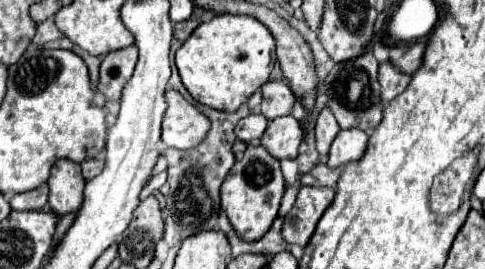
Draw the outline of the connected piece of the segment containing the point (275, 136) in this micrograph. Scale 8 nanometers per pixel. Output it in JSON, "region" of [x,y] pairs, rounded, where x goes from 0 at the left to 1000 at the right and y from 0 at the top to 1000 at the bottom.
{"region":[[[579,431],[555,454],[538,543],[571,595],[584,587],[612,587],[616,543],[625,528],[625,476],[621,454],[604,431]]]}

